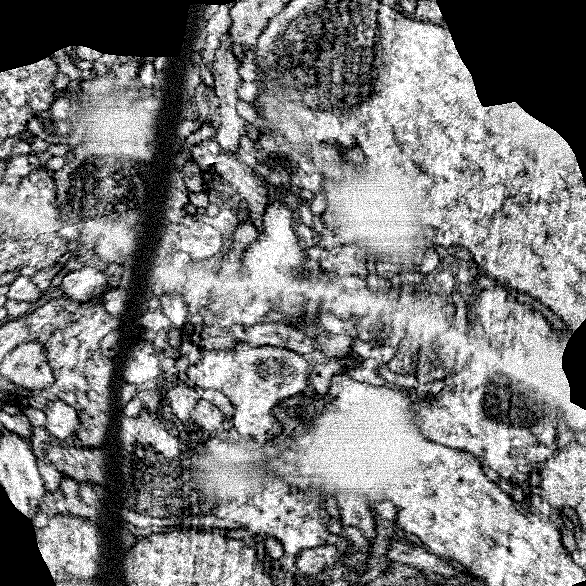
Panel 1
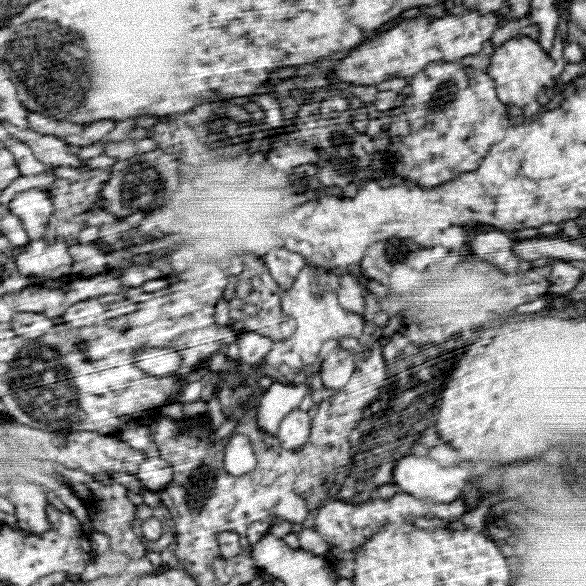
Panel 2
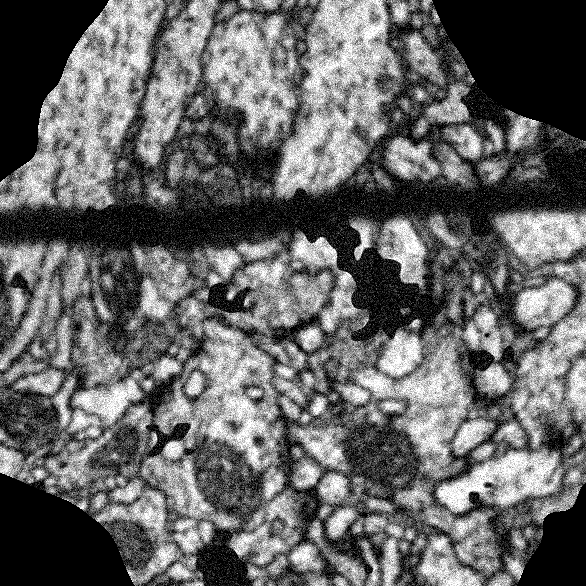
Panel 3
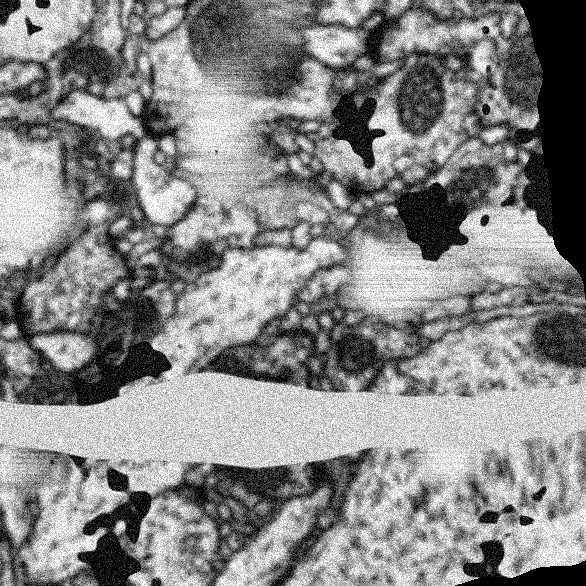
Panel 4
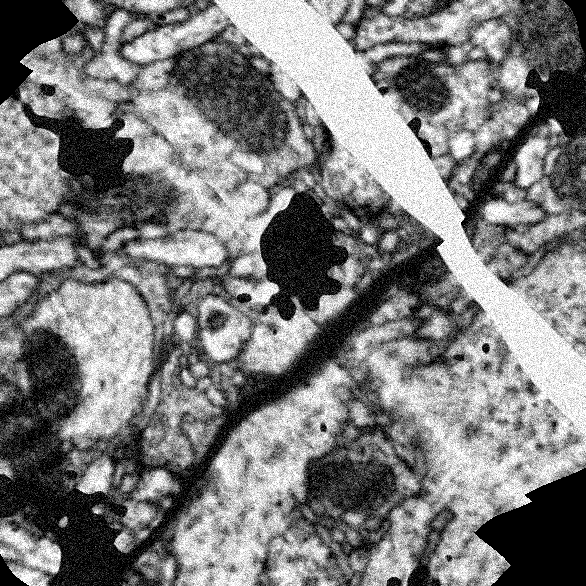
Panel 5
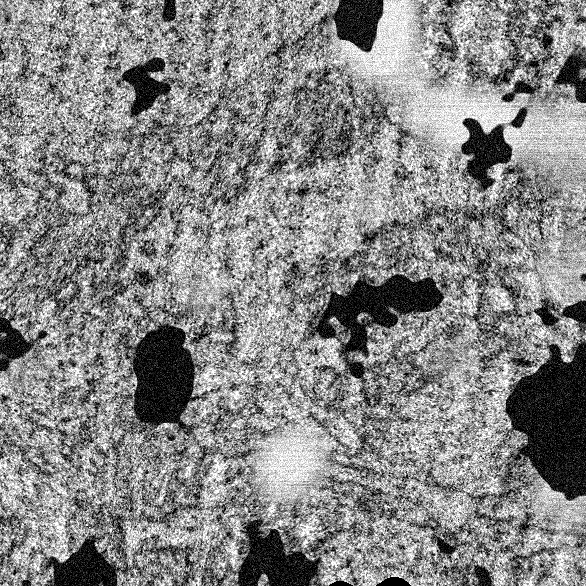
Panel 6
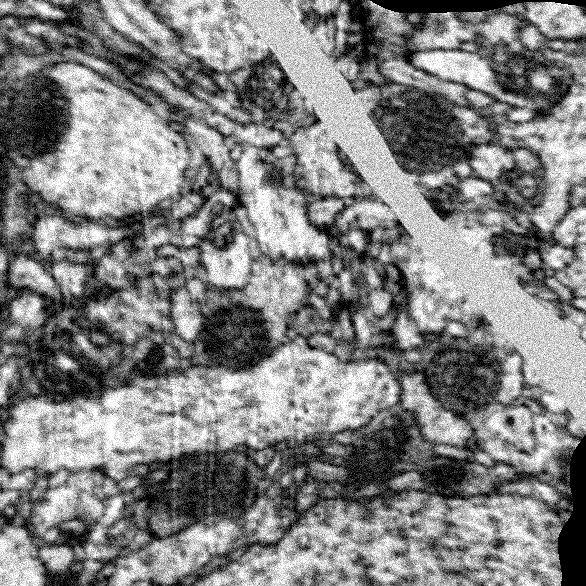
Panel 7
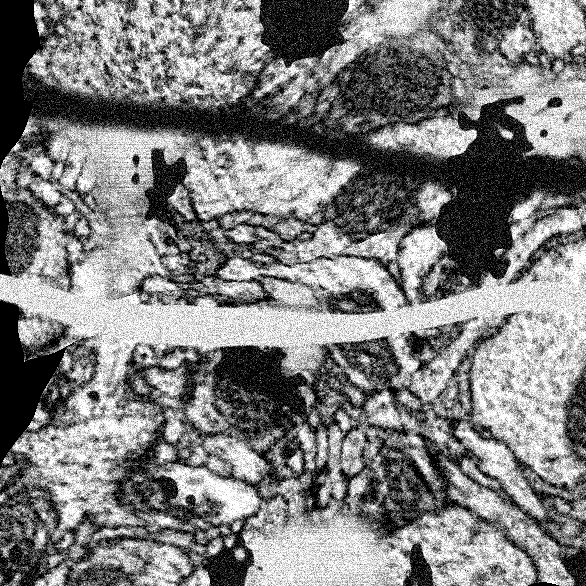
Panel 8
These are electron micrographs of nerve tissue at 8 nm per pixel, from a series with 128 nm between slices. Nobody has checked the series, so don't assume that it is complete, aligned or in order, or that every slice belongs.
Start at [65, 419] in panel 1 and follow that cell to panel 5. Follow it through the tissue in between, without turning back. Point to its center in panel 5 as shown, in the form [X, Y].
[155, 75]

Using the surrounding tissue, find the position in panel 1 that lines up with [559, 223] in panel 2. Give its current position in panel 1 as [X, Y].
[406, 527]

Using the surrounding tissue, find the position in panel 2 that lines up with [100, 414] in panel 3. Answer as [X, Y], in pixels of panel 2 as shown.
[24, 235]

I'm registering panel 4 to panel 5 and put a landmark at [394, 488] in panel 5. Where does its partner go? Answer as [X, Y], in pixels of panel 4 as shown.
[291, 480]

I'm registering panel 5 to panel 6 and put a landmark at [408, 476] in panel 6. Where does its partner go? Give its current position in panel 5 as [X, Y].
[97, 263]

